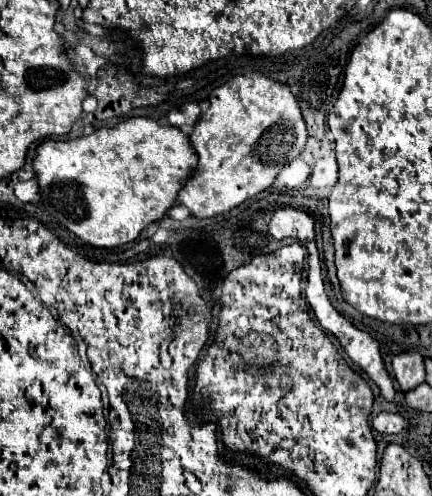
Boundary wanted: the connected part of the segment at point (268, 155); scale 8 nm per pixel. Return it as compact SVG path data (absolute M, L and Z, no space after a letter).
M247 74L247 76L235 76L233 80L225 82L223 86L211 92L209 108L199 116L189 140L199 156L199 162L191 178L179 190L177 204L185 206L195 218L211 218L229 212L231 208L243 204L247 198L267 190L273 184L279 170L293 158L297 158L299 152L303 150L307 142L307 128L299 104L287 86L263 74Z

